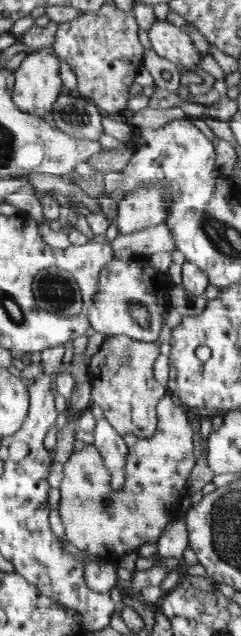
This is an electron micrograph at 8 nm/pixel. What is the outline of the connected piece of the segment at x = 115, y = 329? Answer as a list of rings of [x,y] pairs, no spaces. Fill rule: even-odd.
[[[140,258],[126,262],[112,259],[100,273],[99,294],[95,295],[94,305],[90,309],[91,328],[105,337],[124,335],[141,342],[157,342],[158,336],[162,332],[162,326],[165,324],[167,312],[170,309],[170,295],[168,293],[171,288],[172,284],[167,281],[166,277],[158,278],[158,272],[154,268],[150,268],[150,265],[140,264]],[[137,303],[143,305],[149,313],[148,327],[141,326],[134,319],[131,305],[136,305]]]

